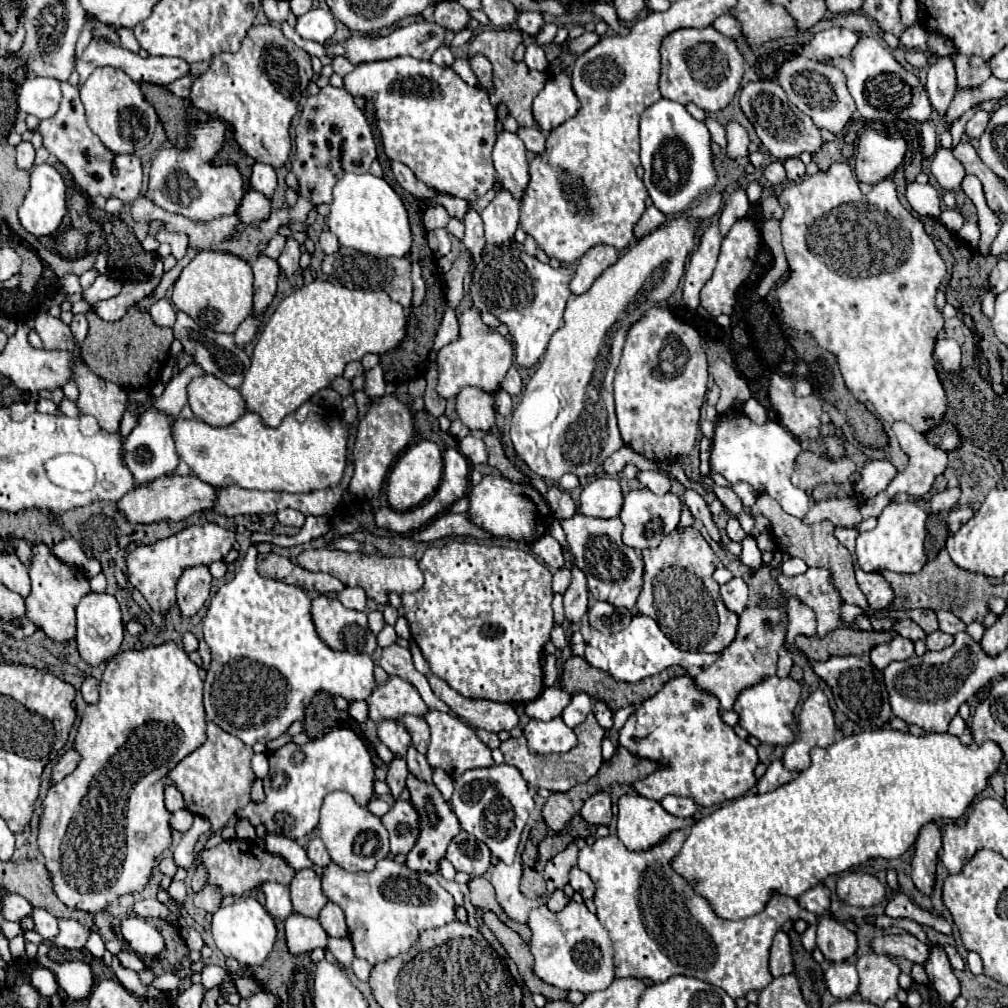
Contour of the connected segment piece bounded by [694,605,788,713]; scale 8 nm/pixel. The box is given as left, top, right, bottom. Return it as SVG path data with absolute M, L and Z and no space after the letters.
M752 605L752 607L744 609L744 613L740 615L736 639L732 641L732 645L728 645L728 649L724 649L724 653L720 655L720 659L714 665L702 669L702 673L694 677L694 685L698 689L718 697L722 713L730 711L742 689L756 685L764 677L776 675L778 651L784 647L786 627L788 627L788 617L784 613L784 607L770 609L770 607Z

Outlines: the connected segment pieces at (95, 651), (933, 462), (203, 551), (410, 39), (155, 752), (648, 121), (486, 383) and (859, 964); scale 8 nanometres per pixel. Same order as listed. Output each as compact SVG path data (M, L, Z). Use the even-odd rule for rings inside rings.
M90 591L88 595L84 595L80 599L76 641L78 641L80 655L88 665L98 665L100 661L106 661L112 655L116 655L116 651L120 649L120 643L122 643L122 633L124 633L122 613L120 613L120 605L118 605L114 595Z
M894 423L894 425L892 425L892 431L894 431L894 435L896 435L896 439L898 439L898 443L900 443L900 447L902 447L902 451L910 457L910 463L908 463L906 471L900 471L900 473L896 475L896 479L894 479L882 493L878 493L876 497L866 499L866 501L862 503L862 507L860 507L859 511L863 514L863 519L870 517L877 518L882 513L884 507L894 499L894 495L900 493L900 491L904 491L904 493L908 493L908 495L912 495L912 497L922 497L924 493L930 491L934 479L936 479L940 473L944 473L944 469L948 467L948 455L946 455L946 451L942 451L942 449L930 445L930 443L924 439L924 435L922 435L922 433L916 433L908 423Z
M216 523L186 527L176 535L160 539L152 545L140 545L134 551L130 551L126 557L128 581L146 597L152 611L166 615L170 607L176 605L176 581L180 579L184 569L224 559L234 543L236 535L230 529L224 529Z
M416 21L412 25L394 29L390 35L386 37L370 37L370 35L350 35L344 39L342 47L344 47L344 57L352 63L352 65L360 65L360 63L372 63L372 61L386 61L386 59L394 59L400 55L410 55L416 59L430 59L432 53L440 47L444 47L446 41L446 27L432 23L432 21Z
M168 641L158 647L124 651L108 663L100 681L100 701L88 705L74 739L80 753L78 767L50 787L42 801L38 823L38 851L50 873L58 899L88 915L104 913L122 895L142 891L156 859L172 845L172 813L164 805L162 779L206 741L206 713L202 705L202 677L186 651Z
M658 99L640 117L640 159L644 167L644 185L664 215L676 215L686 211L708 193L716 181L718 171L714 167L714 155L710 149L710 133L704 121L696 121L684 105Z
M470 307L458 315L460 335L456 341L444 345L438 351L436 363L438 363L438 385L436 391L444 399L456 399L460 389L472 385L486 393L496 393L502 385L502 379L506 377L508 369L514 363L514 347L508 339L504 339L500 333L484 325L480 311L476 307Z
M862 955L856 961L856 969L860 975L858 993L864 1001L870 1001L882 1007L888 999L898 993L898 975L900 967L888 955Z

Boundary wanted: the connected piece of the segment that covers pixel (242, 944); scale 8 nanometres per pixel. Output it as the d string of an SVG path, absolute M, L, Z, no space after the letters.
M238 897L232 905L220 907L214 913L212 937L216 941L216 947L226 957L232 957L242 965L260 965L274 947L276 925L272 915L254 897Z

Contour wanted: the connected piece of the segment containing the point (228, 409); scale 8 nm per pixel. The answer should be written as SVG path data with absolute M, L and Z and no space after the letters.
M214 375L196 377L188 385L188 403L194 417L212 427L228 427L246 413L240 391Z

